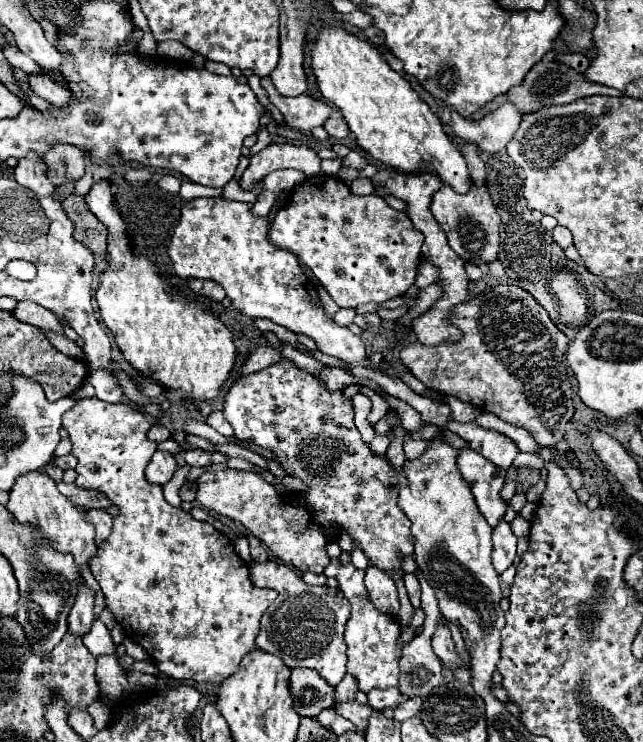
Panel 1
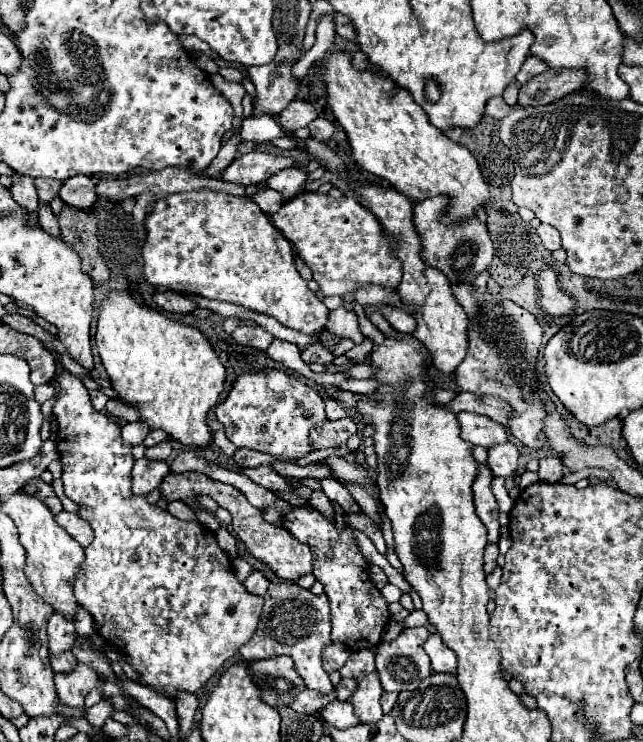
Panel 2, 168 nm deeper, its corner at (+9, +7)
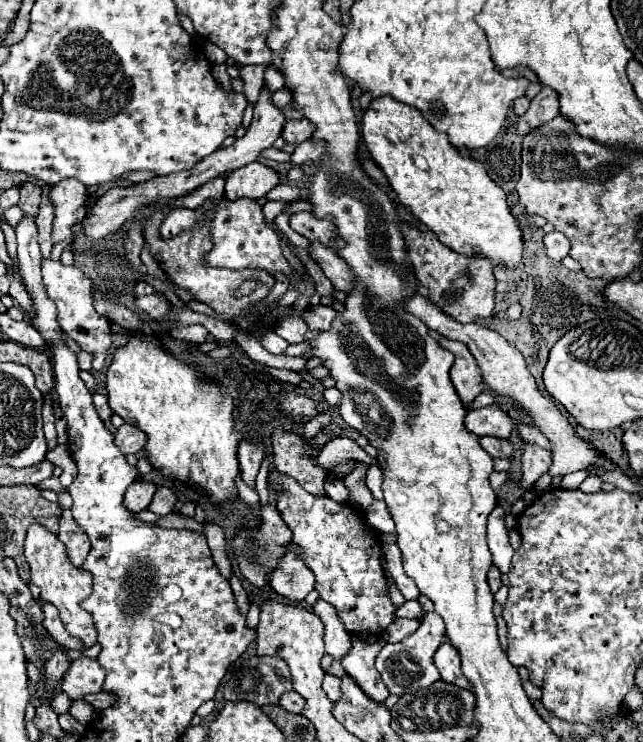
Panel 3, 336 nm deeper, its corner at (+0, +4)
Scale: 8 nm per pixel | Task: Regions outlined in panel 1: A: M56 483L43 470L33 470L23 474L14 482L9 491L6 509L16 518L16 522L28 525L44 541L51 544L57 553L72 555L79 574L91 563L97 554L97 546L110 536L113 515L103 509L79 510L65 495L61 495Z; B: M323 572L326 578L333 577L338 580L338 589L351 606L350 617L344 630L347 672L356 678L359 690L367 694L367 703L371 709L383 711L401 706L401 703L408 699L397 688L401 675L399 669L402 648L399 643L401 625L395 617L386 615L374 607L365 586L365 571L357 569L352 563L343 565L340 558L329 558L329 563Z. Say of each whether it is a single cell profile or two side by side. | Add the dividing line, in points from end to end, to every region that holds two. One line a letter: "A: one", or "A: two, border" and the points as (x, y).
A: two, border (87, 512), (84, 518), (94, 529), (94, 542), (96, 546)
B: two, border (396, 687), (375, 687), (367, 694)

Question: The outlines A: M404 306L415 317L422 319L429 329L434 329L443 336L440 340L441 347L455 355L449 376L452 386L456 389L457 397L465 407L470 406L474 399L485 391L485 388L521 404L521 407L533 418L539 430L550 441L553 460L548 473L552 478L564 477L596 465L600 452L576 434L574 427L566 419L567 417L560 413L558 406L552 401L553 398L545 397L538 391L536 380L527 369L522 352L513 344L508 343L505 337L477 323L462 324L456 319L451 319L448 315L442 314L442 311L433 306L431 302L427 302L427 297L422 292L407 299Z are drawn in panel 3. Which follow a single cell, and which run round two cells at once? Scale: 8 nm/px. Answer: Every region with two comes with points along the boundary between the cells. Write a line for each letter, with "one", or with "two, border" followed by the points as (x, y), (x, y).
A: two, border (443, 338), (447, 337), (458, 340), (469, 350), (480, 369), (485, 387)

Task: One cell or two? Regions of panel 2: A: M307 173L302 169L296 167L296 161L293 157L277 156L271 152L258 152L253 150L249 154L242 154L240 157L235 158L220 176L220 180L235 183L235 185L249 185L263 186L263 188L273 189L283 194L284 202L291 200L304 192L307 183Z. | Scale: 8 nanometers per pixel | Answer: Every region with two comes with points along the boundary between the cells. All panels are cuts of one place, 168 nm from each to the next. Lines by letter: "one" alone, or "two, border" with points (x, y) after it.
A: two, border (295, 167), (279, 169), (268, 177), (262, 185)

